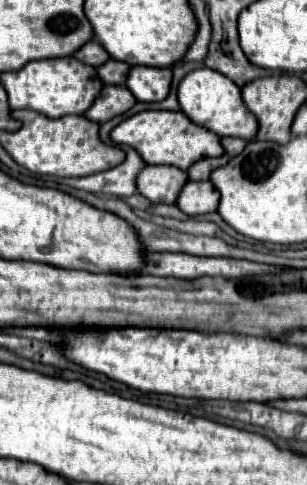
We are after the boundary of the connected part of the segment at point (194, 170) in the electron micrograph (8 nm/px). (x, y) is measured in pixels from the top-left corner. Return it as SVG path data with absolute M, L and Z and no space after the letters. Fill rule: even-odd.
M223 154L219 158L203 158L199 162L195 162L187 174L189 174L189 180L209 180L209 174L215 170L215 168L221 168L229 162L229 156Z

